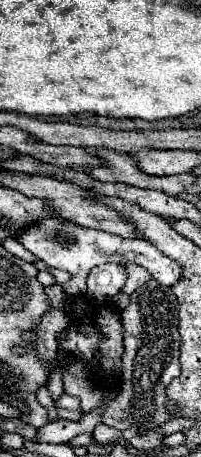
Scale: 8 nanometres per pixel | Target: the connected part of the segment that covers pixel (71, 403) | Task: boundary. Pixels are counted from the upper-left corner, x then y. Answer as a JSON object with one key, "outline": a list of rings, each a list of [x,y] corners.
{"outline":[[[61,394],[57,400],[53,400],[57,408],[67,408],[67,410],[81,410],[79,408],[79,400],[75,396],[69,396],[69,394]]]}

